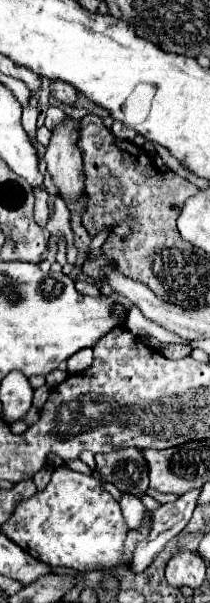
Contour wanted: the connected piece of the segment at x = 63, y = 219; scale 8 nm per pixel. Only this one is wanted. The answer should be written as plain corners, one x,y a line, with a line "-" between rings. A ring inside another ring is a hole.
60,196
55,198
54,213
49,219
46,229
58,239
62,238
65,240
67,262
75,264
78,251
74,247
73,232
70,226
70,212

